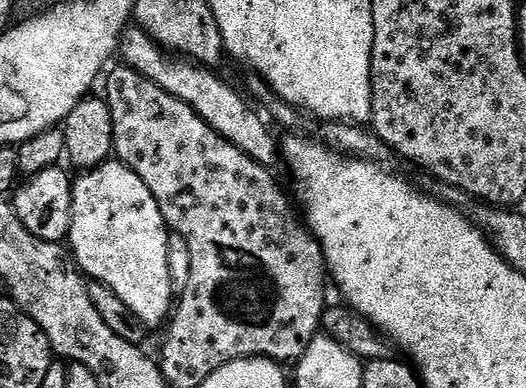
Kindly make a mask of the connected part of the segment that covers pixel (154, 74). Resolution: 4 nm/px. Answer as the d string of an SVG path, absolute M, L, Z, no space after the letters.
M141 29L127 30L122 36L120 44L121 62L131 67L136 73L148 77L160 89L164 89L172 97L184 101L194 110L202 120L211 127L224 141L236 145L240 153L252 157L260 166L274 169L280 163L280 143L270 132L271 124L261 119L248 104L242 100L242 95L234 87L229 87L224 80L218 76L217 70L201 66L193 61L187 61L182 57L175 57L171 52L163 51L147 31Z

